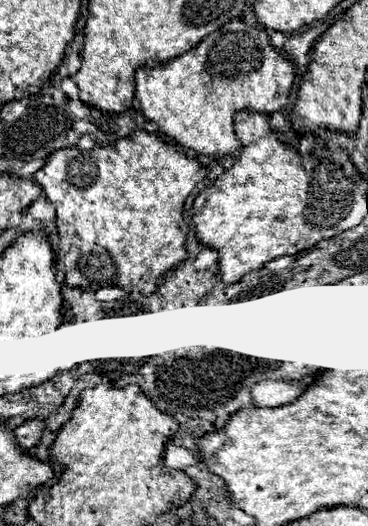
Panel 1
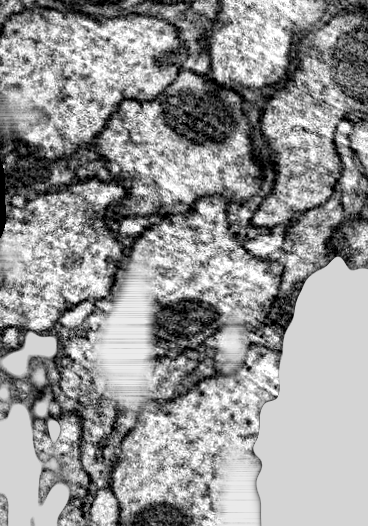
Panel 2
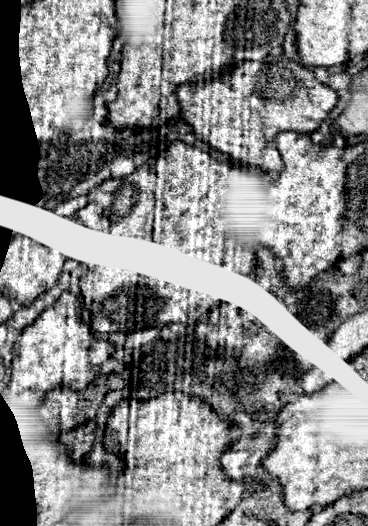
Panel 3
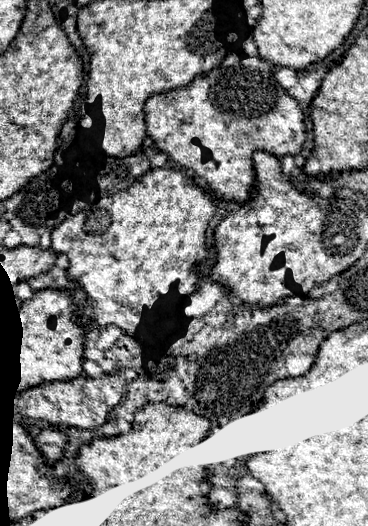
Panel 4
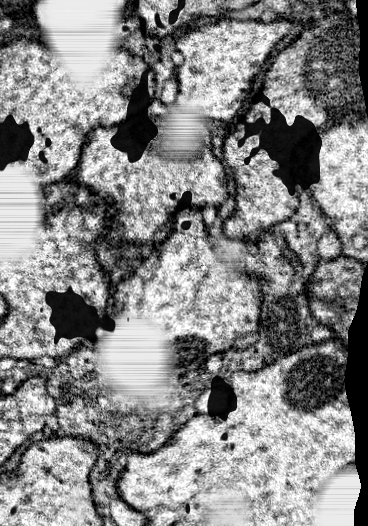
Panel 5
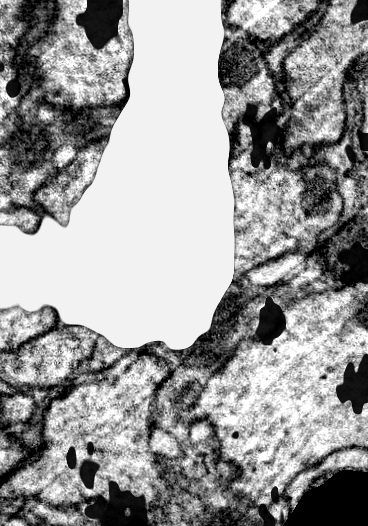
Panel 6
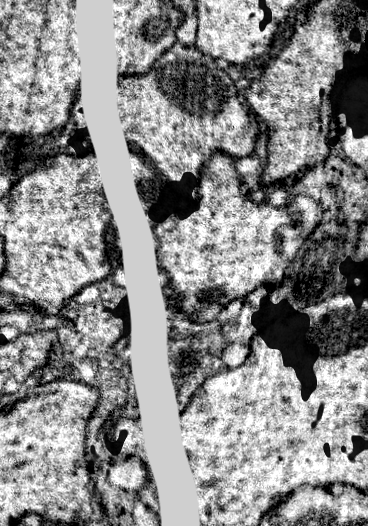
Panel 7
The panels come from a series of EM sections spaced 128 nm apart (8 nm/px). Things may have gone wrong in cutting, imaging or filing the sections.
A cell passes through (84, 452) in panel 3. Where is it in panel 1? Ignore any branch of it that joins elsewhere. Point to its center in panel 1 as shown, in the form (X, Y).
(30, 435)

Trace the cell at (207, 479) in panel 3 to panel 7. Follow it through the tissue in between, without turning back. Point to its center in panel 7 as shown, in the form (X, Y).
(27, 458)

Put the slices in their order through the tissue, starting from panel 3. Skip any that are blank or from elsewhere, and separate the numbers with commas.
3, 1, 4, 6, 7, 5, 2

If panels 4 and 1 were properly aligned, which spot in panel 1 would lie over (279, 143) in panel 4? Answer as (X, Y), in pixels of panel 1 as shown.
(261, 111)

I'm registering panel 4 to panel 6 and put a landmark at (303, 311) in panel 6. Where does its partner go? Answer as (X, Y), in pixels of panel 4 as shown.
(319, 354)

